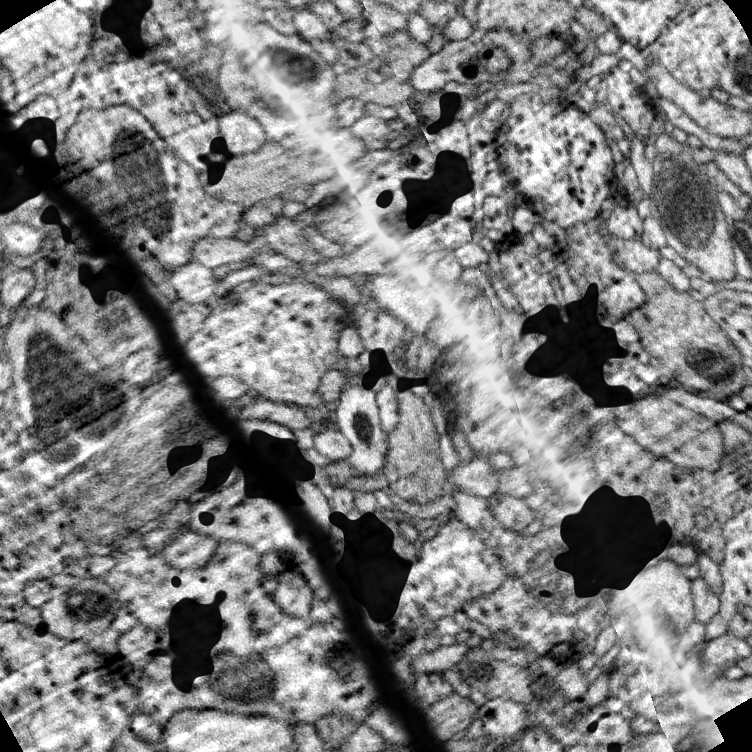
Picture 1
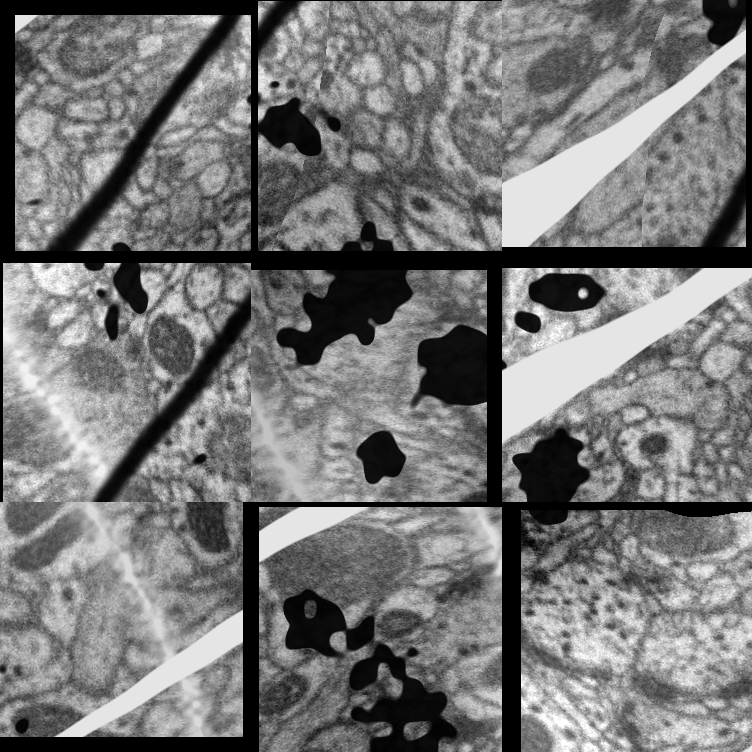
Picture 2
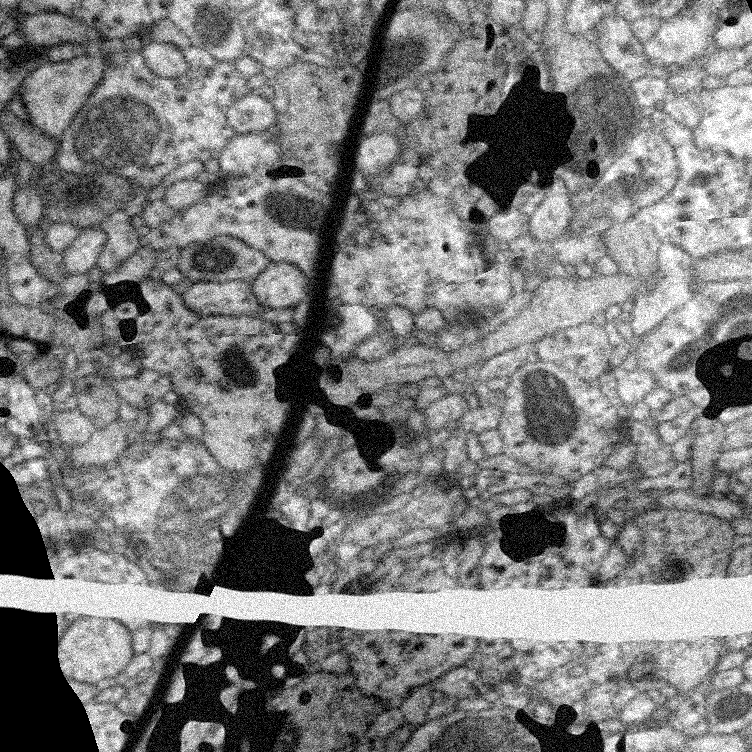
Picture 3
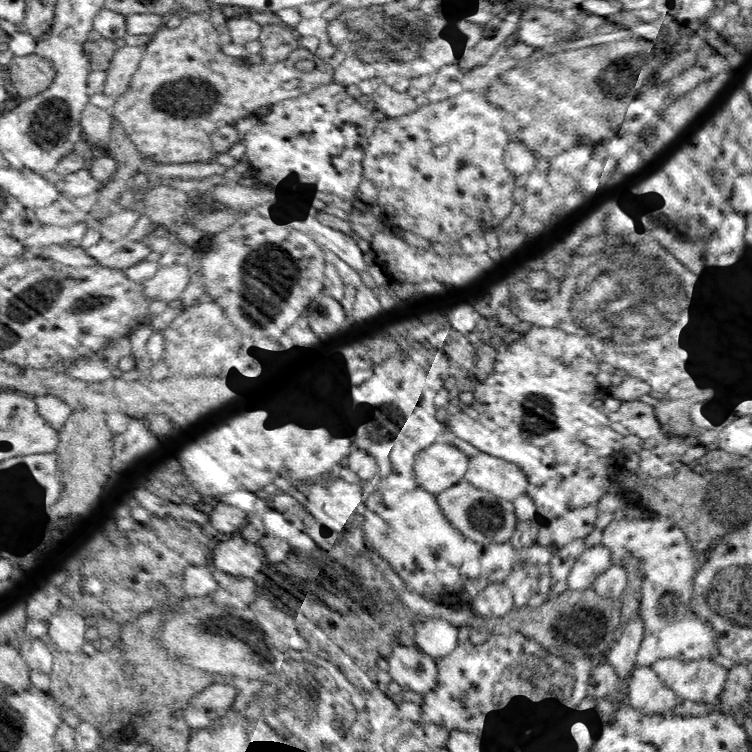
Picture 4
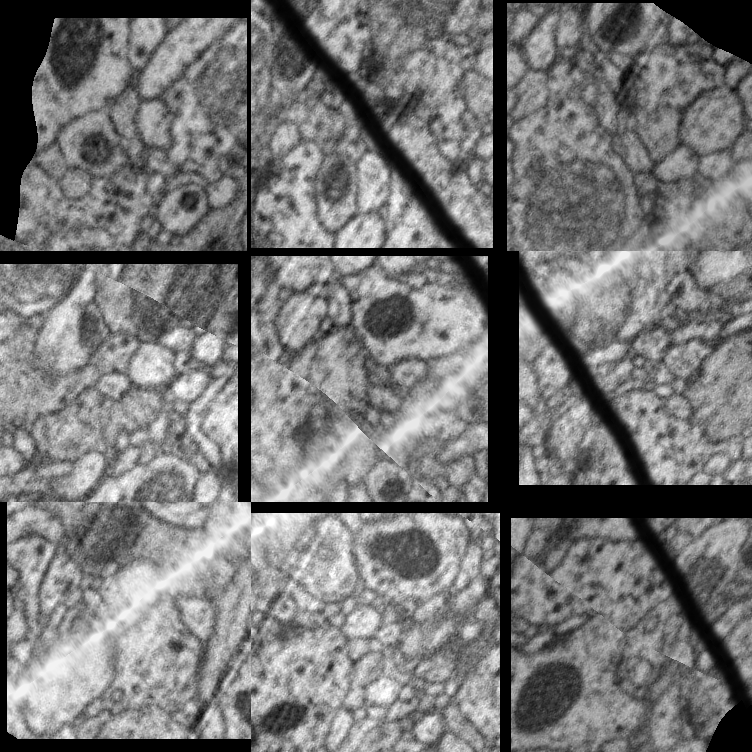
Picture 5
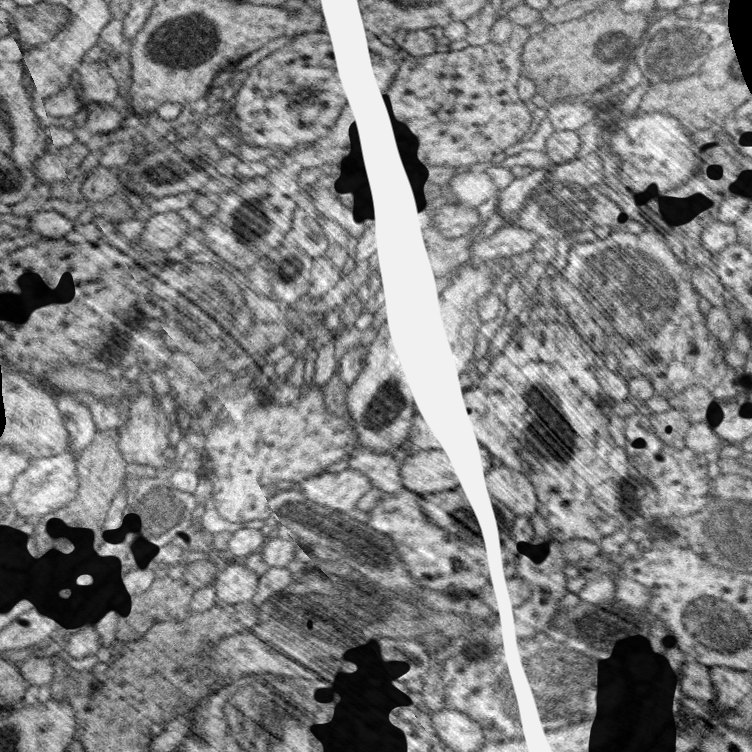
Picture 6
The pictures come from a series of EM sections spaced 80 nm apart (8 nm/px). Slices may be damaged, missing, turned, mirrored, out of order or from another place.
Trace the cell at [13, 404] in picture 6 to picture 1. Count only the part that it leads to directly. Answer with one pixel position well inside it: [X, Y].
[179, 112]

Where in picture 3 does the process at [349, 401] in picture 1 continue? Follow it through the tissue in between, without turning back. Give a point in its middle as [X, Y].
[276, 213]

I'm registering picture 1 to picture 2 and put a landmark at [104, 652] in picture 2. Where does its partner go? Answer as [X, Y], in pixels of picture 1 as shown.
[226, 193]

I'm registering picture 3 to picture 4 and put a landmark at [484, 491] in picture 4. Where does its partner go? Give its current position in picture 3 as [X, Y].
[226, 278]

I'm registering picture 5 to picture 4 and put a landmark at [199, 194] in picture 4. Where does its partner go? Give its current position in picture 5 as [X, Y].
[449, 644]

